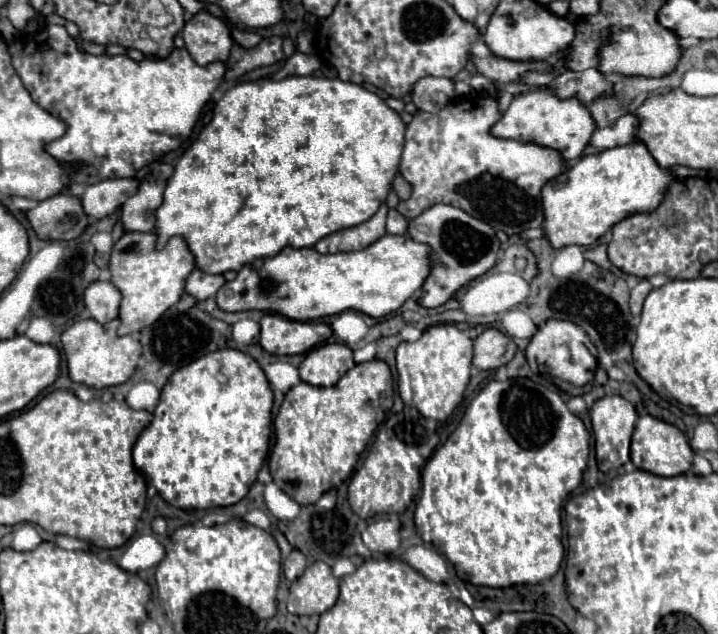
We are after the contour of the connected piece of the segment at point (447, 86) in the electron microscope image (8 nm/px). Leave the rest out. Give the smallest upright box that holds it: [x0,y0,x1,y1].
[412,77,454,113]

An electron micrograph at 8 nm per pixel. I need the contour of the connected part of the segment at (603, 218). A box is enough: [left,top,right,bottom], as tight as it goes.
[542,143,674,249]

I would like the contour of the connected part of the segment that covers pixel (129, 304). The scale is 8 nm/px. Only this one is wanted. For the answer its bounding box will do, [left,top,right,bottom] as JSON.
[108,233,194,335]

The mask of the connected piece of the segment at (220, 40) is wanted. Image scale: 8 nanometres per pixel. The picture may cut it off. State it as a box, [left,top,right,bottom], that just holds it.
[182,11,234,65]

